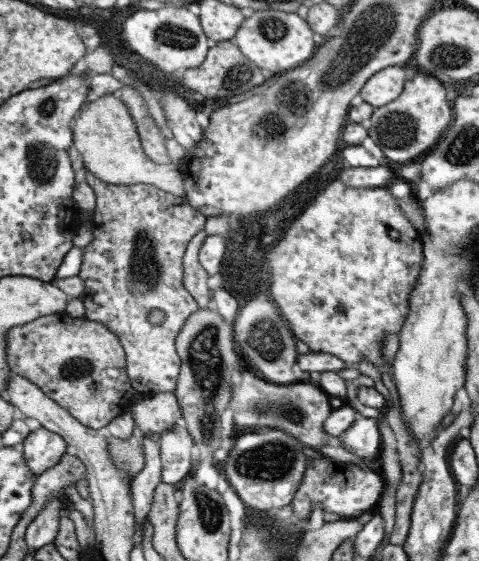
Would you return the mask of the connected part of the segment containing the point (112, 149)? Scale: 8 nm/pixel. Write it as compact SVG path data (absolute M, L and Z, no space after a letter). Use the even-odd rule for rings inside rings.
M101 95L83 104L71 127L73 146L80 153L83 166L96 179L107 184L146 184L175 196L184 196L183 173L171 165L152 162L142 152L135 121L120 97Z

